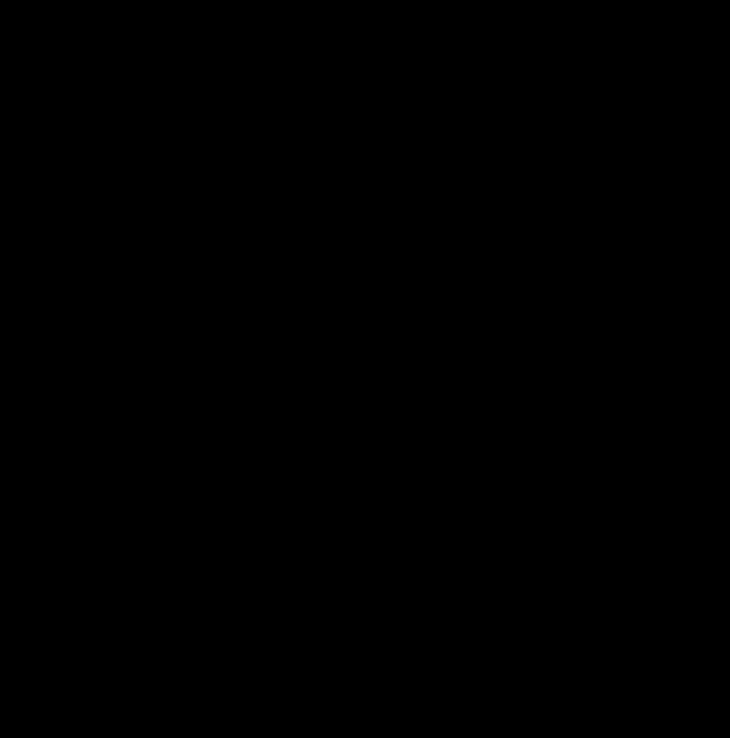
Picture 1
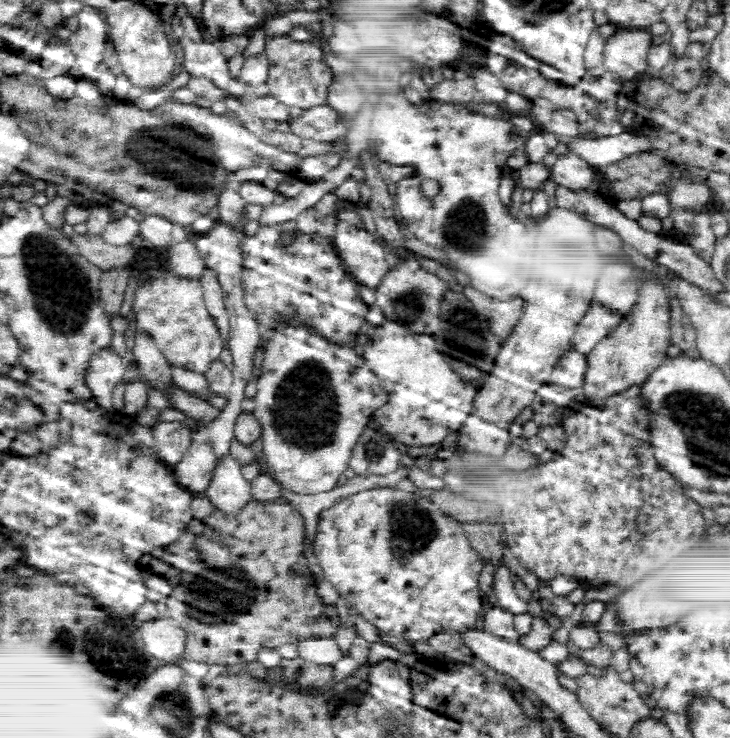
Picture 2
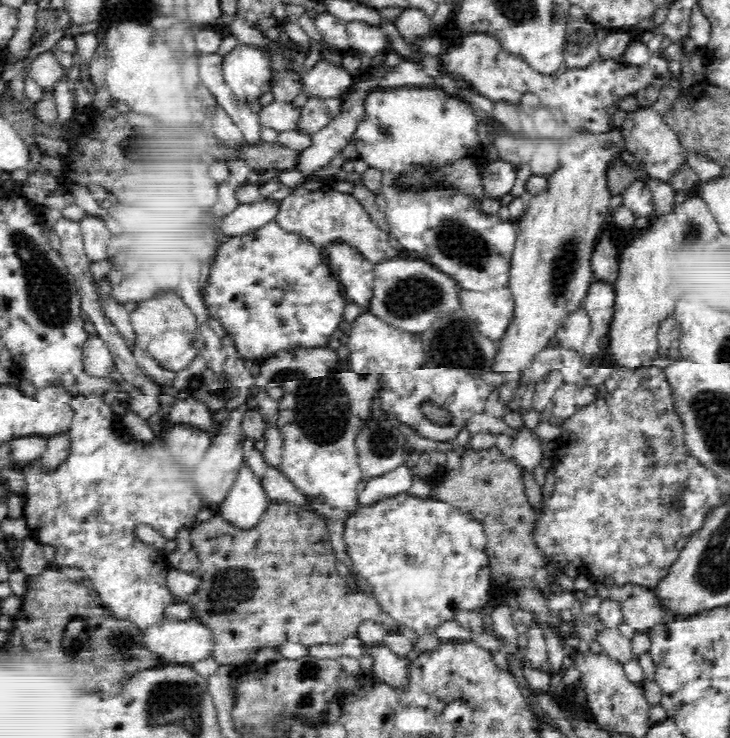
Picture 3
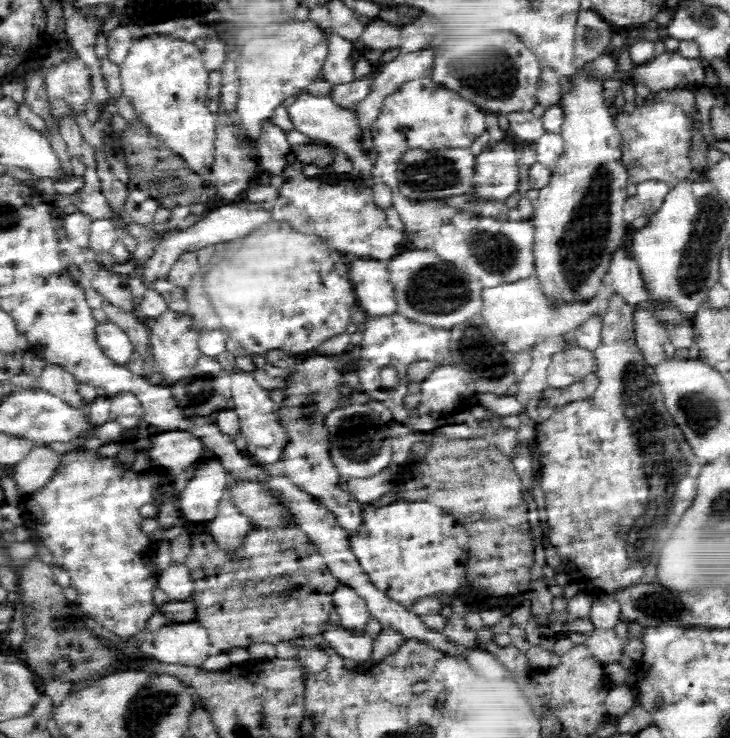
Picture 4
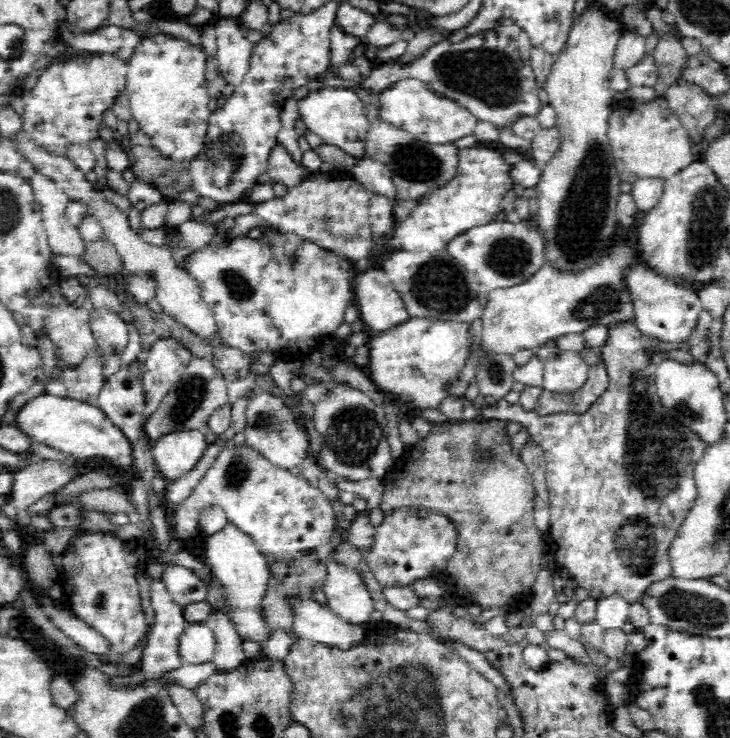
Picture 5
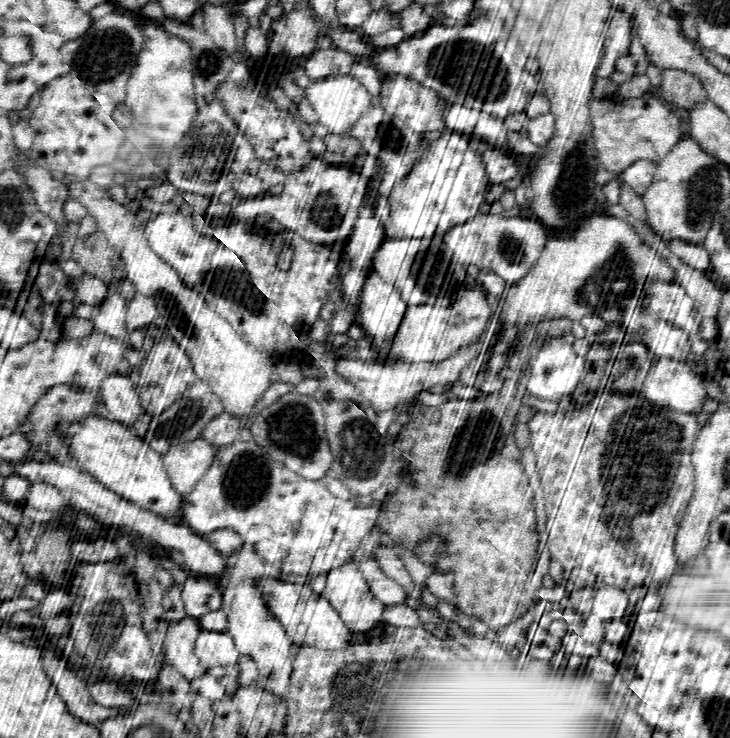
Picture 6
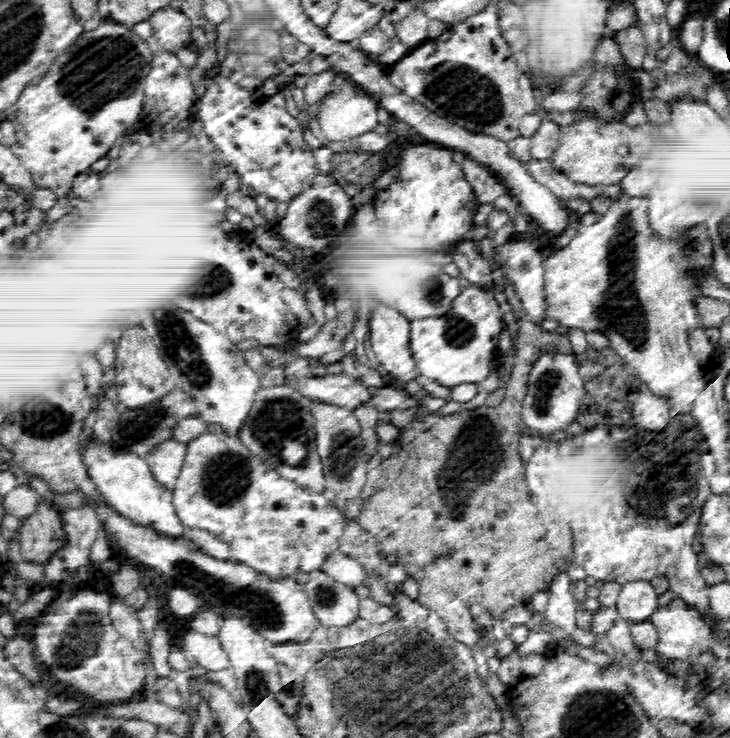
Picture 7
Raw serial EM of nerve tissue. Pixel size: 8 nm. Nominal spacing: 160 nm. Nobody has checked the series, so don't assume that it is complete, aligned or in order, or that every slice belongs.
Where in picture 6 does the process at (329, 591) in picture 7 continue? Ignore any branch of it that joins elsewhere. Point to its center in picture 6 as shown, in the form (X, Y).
(348, 592)

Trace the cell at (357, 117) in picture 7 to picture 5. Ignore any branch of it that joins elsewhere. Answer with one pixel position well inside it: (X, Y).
(336, 114)

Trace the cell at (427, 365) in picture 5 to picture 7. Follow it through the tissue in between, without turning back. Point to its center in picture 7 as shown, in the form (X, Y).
(456, 348)

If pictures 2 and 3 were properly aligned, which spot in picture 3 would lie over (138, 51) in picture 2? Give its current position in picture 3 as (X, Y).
(123, 52)

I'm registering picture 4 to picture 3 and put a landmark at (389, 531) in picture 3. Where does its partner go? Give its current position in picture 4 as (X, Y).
(374, 532)

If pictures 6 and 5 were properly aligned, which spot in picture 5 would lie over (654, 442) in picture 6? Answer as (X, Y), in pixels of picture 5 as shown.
(662, 451)

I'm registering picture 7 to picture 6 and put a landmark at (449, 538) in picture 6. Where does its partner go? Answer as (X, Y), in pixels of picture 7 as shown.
(429, 538)

